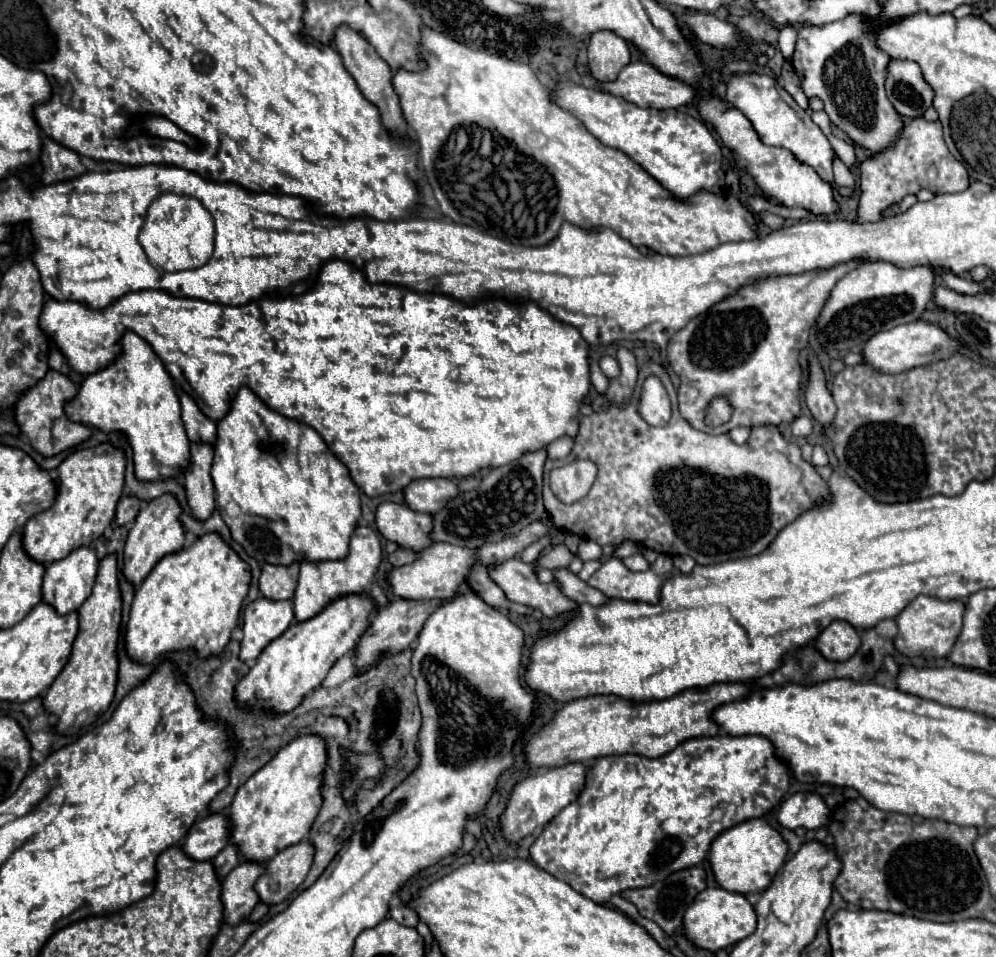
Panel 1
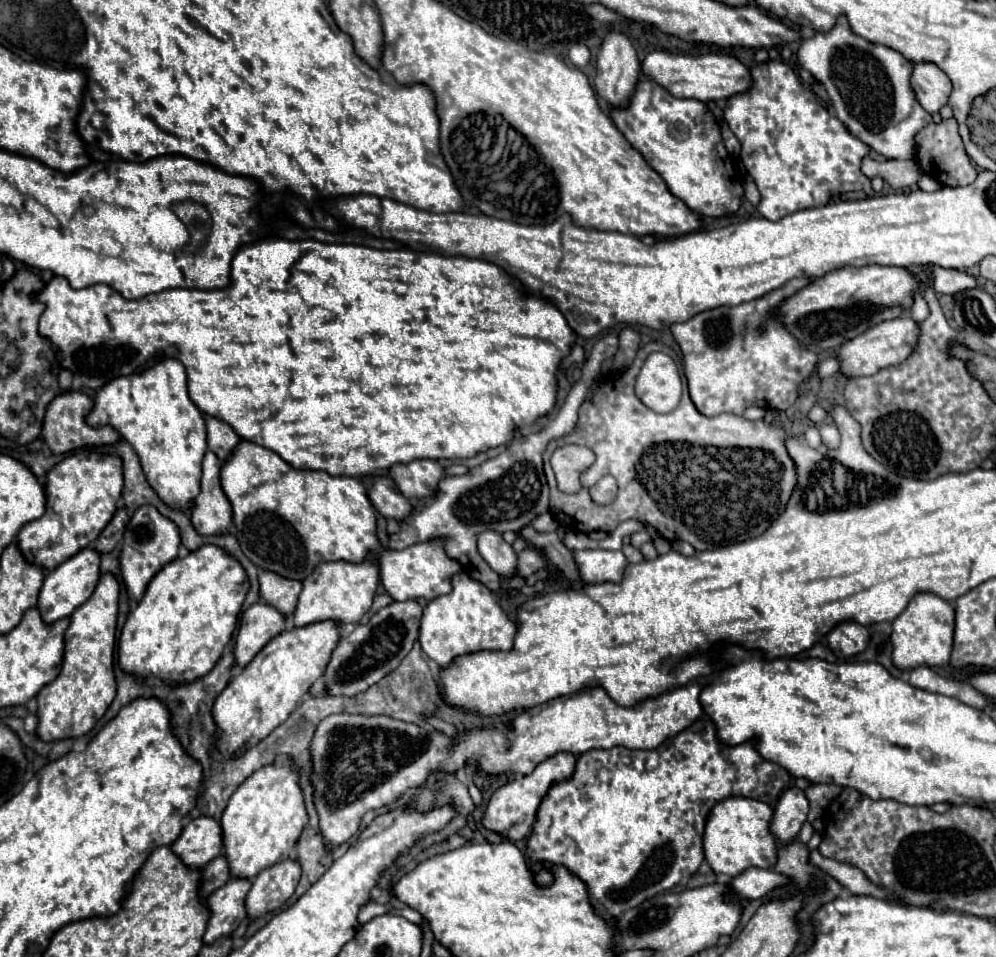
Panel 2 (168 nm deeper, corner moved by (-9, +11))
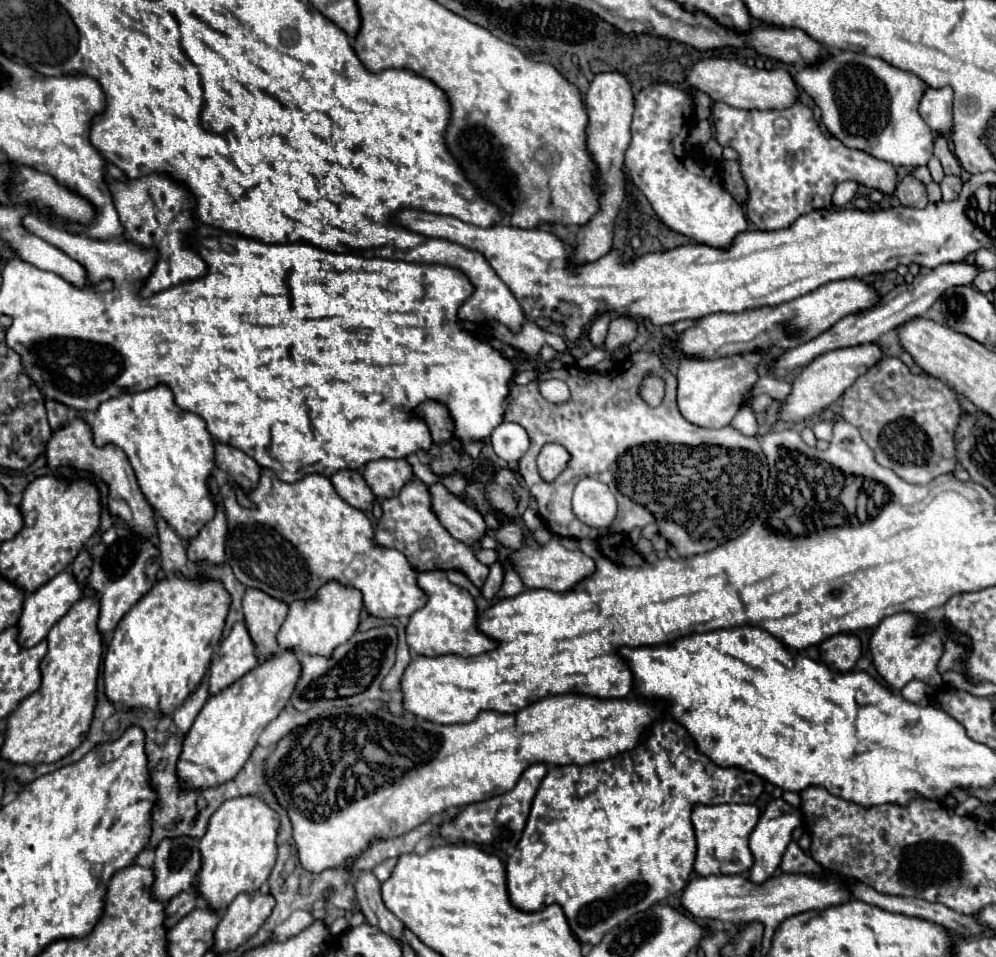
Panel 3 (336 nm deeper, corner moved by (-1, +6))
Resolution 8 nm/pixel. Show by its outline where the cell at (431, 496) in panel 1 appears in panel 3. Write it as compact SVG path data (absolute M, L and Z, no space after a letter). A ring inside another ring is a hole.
M382 458L376 462L368 462L368 466L364 468L364 480L380 500L396 498L402 486L408 484L412 478L414 472L408 460Z

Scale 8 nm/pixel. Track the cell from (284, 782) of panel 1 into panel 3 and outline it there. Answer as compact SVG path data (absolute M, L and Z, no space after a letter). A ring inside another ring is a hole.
M240 796L226 800L216 814L212 814L206 834L200 838L202 868L196 888L206 904L220 912L238 894L260 888L276 862L276 838L280 830L280 816L258 796Z

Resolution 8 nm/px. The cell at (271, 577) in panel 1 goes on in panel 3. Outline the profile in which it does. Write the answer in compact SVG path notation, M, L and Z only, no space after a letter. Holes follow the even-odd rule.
M246 588L242 608L244 622L252 634L252 642L256 642L256 652L260 654L260 662L270 654L278 654L280 646L276 634L288 614L288 604L262 590Z

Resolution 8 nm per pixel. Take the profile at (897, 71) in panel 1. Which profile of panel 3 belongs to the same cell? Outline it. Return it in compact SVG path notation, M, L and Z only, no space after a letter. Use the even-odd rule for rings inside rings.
M926 88L918 112L922 120L934 130L942 130L946 136L952 128L952 88Z

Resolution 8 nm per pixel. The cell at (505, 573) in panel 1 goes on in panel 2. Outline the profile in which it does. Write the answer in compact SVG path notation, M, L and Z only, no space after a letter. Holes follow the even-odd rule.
M490 529L482 531L478 535L478 551L498 575L514 575L516 573L518 557L516 557L512 545L508 545L500 533L490 531Z

